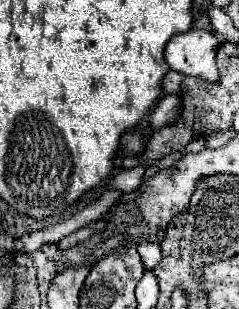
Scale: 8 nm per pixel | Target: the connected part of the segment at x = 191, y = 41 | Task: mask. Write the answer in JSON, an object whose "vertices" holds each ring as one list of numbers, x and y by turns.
{"vertices":[[191,28,189,32,177,34,169,40,165,46,165,62,171,70,183,74,201,78,209,84,219,80,219,70,215,62,217,54,217,38,209,30]]}

